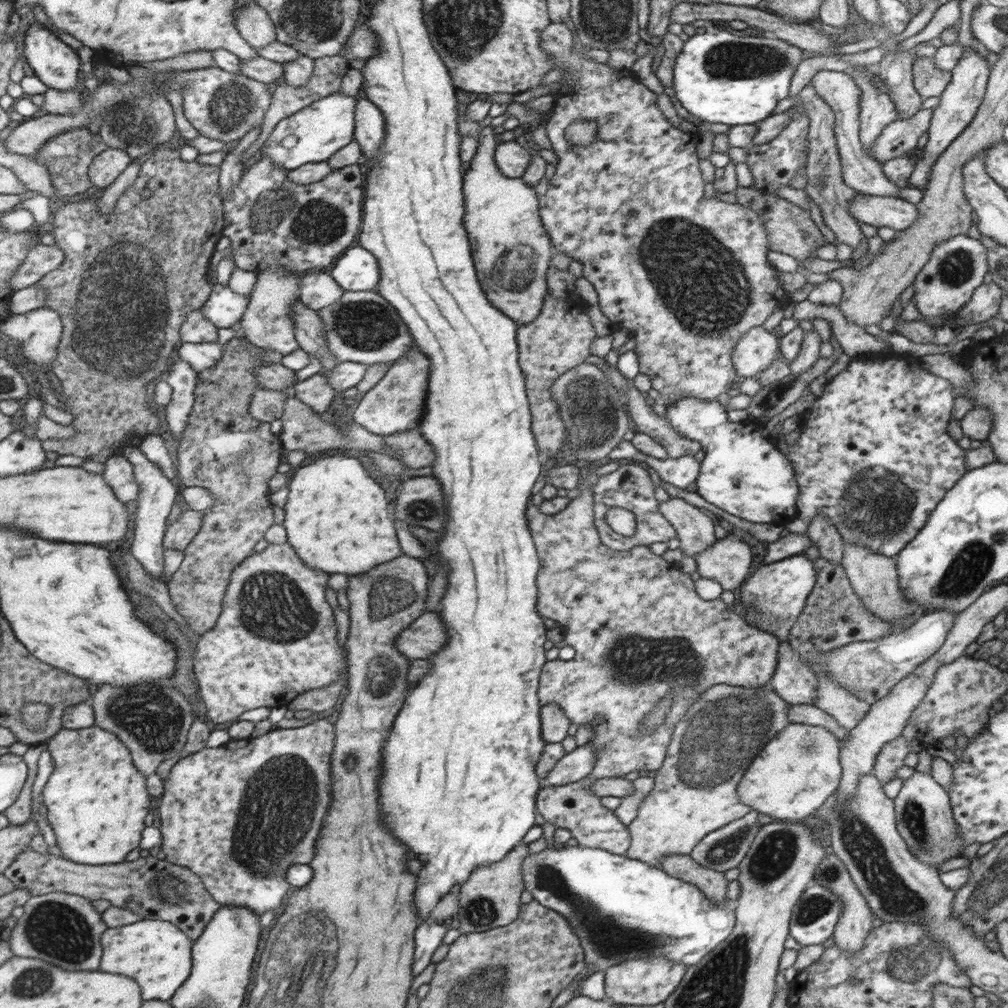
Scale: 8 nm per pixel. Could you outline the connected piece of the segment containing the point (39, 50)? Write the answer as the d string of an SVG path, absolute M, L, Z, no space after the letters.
M40 23L31 24L24 43L27 64L51 89L67 90L77 86L81 58Z

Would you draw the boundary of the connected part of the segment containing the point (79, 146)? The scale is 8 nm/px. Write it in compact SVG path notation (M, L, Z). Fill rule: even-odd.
M93 128L72 129L51 139L35 156L35 162L47 166L58 198L78 199L85 197L87 190L93 188L94 183L90 180L91 166L94 165L95 157L99 157L99 154L108 149L100 135L94 133Z

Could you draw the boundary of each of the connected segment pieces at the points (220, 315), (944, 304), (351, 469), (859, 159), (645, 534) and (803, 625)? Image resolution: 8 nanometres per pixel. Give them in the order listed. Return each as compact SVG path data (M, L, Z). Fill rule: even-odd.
M219 285L202 306L203 314L221 328L232 328L246 314L250 299L235 292L229 285Z
M963 234L939 242L912 282L914 283L912 299L917 312L928 320L942 318L941 323L934 325L935 328L956 323L957 310L969 300L973 290L983 282L985 272L987 272L985 246L981 246L981 242L967 238Z
M329 452L323 454L317 458L312 458L313 461L308 465L301 467L296 470L296 473L292 476L289 483L289 496L286 506L283 508L285 510L285 519L283 522L284 527L288 532L288 542L291 543L297 554L309 564L309 566L317 566L321 570L325 570L327 574L331 575L333 572L337 574L345 575L346 577L354 577L357 574L365 574L367 570L374 568L375 565L381 564L381 562L387 562L391 558L399 557L402 554L401 547L398 545L398 539L396 530L393 530L393 520L387 518L387 500L385 500L385 494L383 494L383 489L381 486L375 484L375 480L371 478L367 470L362 466L362 463L351 456L339 452Z
M820 70L815 73L809 82L814 86L815 93L825 100L829 109L833 111L834 122L832 125L832 132L834 133L834 140L836 149L838 150L838 158L842 176L842 182L845 186L856 190L857 193L871 196L888 196L896 197L898 194L899 186L889 181L881 171L881 164L871 157L867 156L859 143L858 138L858 125L857 120L859 106L859 95L861 90L853 82L848 71L827 71Z
M635 462L619 465L615 471L597 478L593 486L593 521L597 527L598 537L612 551L624 551L632 546L649 545L653 542L667 542L676 538L674 528L658 511L658 502L653 497L654 484L649 475ZM609 508L624 508L633 513L635 519L634 535L625 537L617 534L605 521L604 516Z
M821 557L812 562L817 569L817 584L806 598L806 606L795 627L790 630L788 637L790 646L795 652L799 654L829 652L855 642L875 641L875 639L907 629L916 622L915 616L911 616L903 622L897 622L897 626L895 626L891 622L883 622L883 620L875 618L870 611L863 607L861 599L853 593L849 577L840 564L829 562Z

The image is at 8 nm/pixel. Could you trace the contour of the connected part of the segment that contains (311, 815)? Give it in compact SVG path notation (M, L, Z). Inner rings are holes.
M324 719L302 727L272 728L260 737L242 741L233 739L219 748L207 747L174 762L164 783L165 792L157 812L164 834L161 848L166 854L165 859L199 874L206 882L207 890L223 907L247 907L260 915L283 906L283 894L289 894L293 888L285 880L285 872L296 864L314 861L318 838L326 826L325 816L331 808L335 730L335 724ZM261 884L267 892L281 896L261 896Z

